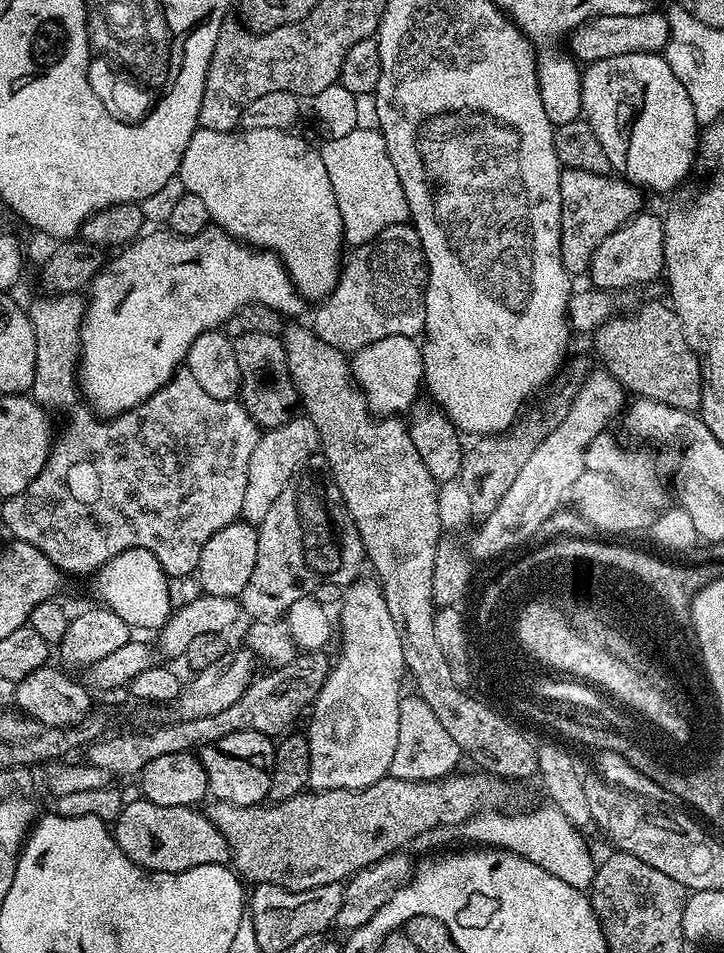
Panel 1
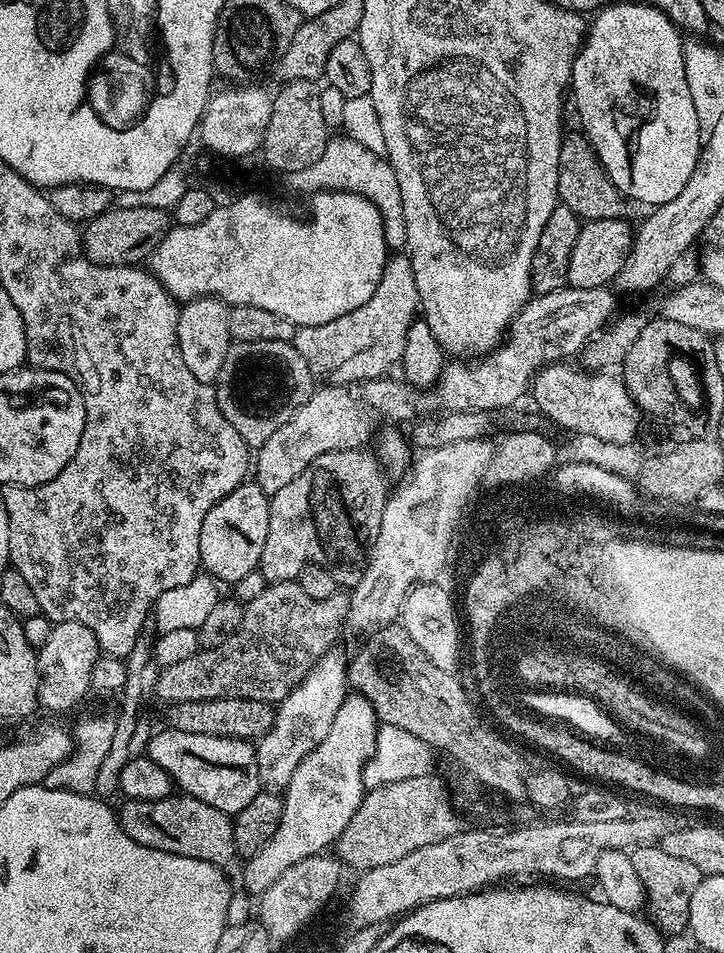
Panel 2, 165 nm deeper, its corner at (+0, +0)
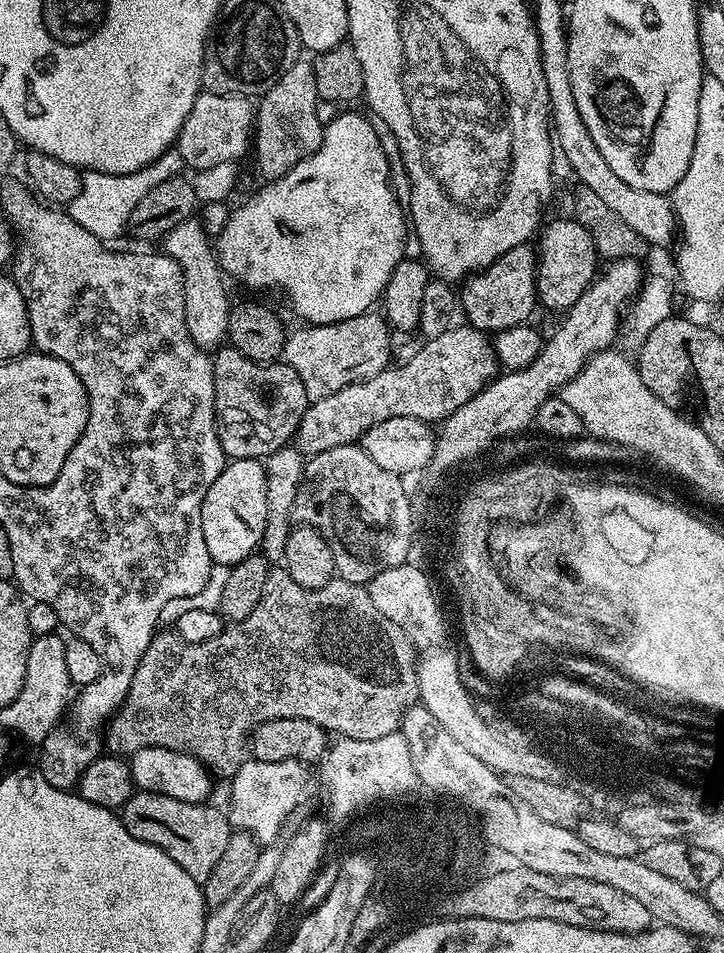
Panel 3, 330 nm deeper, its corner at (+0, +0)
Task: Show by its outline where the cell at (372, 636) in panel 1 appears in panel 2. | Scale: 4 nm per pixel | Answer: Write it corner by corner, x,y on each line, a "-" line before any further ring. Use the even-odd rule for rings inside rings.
359,694
345,696
326,738
298,762
298,770
294,770
288,787
283,789
282,816
274,836
253,856
247,857
244,892
256,898
263,896
294,862
327,853
335,845
364,797
363,770
375,753
377,729
376,711
371,702

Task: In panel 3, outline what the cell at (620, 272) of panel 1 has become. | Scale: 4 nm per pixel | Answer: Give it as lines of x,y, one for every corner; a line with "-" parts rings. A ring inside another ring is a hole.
574,218
567,219
552,220
549,224
547,221
538,236
540,244
538,243
536,258
536,299
543,307
545,304
546,307
553,308
557,314
572,308
598,276
598,253
594,238
590,238
587,230

